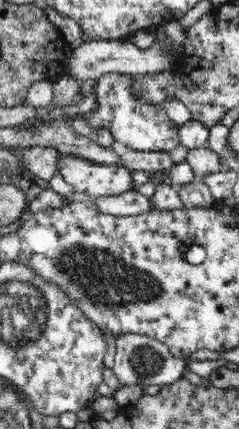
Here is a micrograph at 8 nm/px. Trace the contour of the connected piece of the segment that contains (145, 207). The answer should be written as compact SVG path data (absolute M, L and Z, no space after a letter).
M137 189L124 191L119 195L92 198L92 200L97 205L97 209L115 217L141 215L154 210L151 202L149 202L149 198L143 196Z

